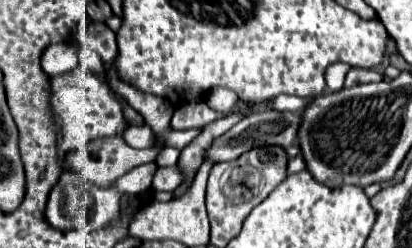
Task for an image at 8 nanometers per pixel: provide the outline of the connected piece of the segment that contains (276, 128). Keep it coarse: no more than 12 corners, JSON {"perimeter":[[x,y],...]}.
{"perimeter":[[249,115],[213,143],[217,163],[257,145],[289,147],[301,115]]}

